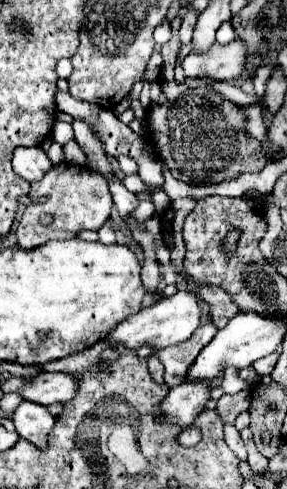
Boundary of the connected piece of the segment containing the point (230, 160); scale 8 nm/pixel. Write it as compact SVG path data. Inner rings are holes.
M176 16L172 20L174 38L162 46L164 66L160 74L160 88L162 92L180 92L180 96L170 98L168 104L154 106L148 110L146 116L146 130L152 136L154 152L170 164L170 172L174 178L190 182L190 184L208 184L208 182L222 182L228 178L236 178L244 172L262 172L266 166L266 156L262 154L262 144L244 134L244 114L242 108L236 104L218 104L212 106L210 98L220 96L212 88L188 88L184 84L176 84L174 80L174 64L172 54L178 54L182 42L178 38L182 18ZM208 120L226 120L228 124L208 124Z

